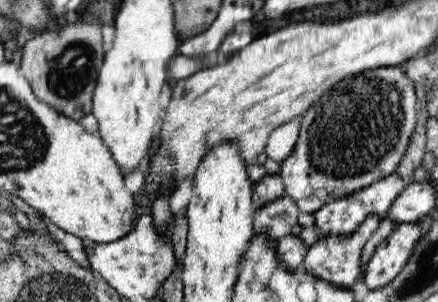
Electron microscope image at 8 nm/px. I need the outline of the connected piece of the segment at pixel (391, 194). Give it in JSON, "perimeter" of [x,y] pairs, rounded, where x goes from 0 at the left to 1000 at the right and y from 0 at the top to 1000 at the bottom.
{"perimeter":[[[906,570],[890,573],[884,586],[852,603],[838,619],[817,626],[813,636],[799,639],[779,659],[756,666],[747,682],[726,692],[719,709],[724,752],[733,768],[733,785],[742,775],[799,775],[808,758],[838,719],[845,705],[861,705],[877,725],[877,712],[886,702],[888,685],[897,679],[897,666],[916,629],[929,619],[929,606],[920,586]]]}

